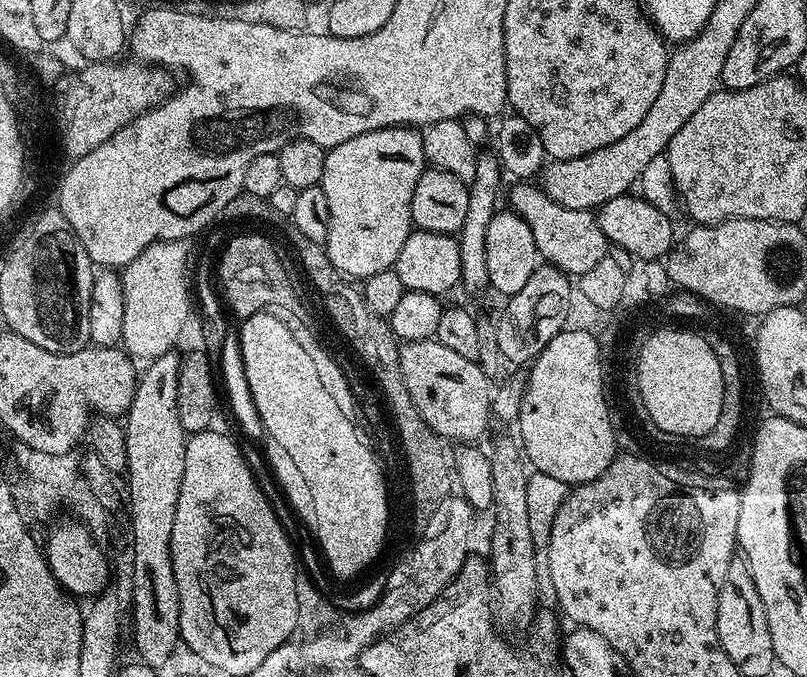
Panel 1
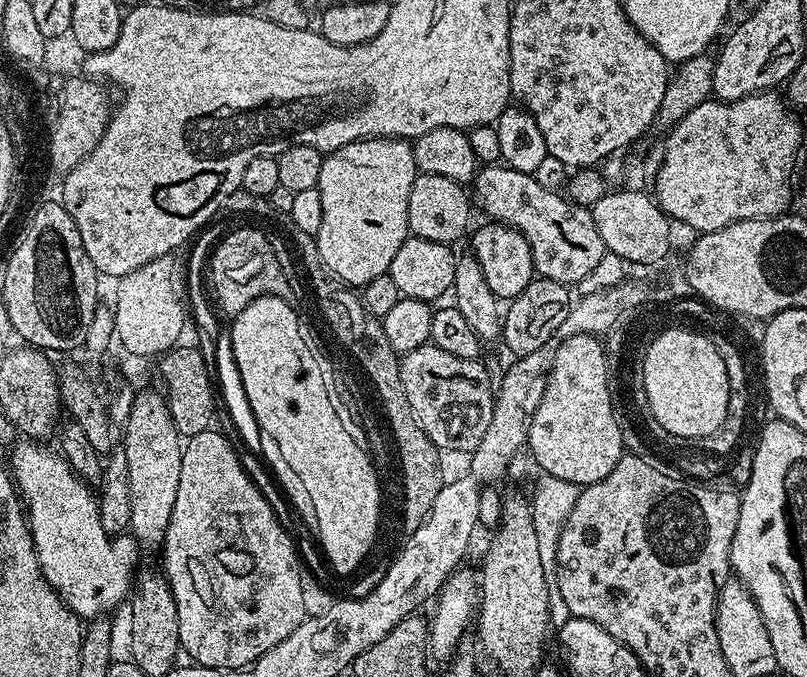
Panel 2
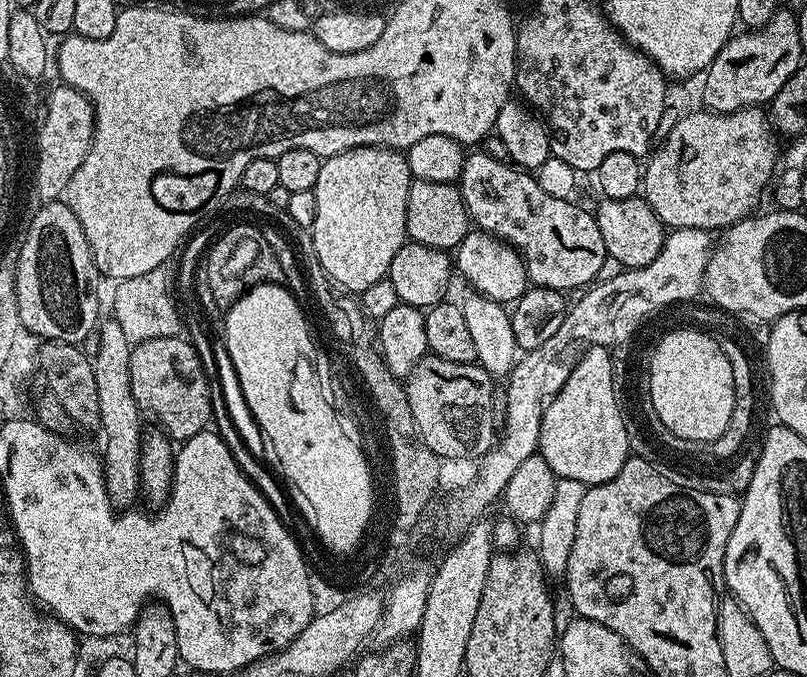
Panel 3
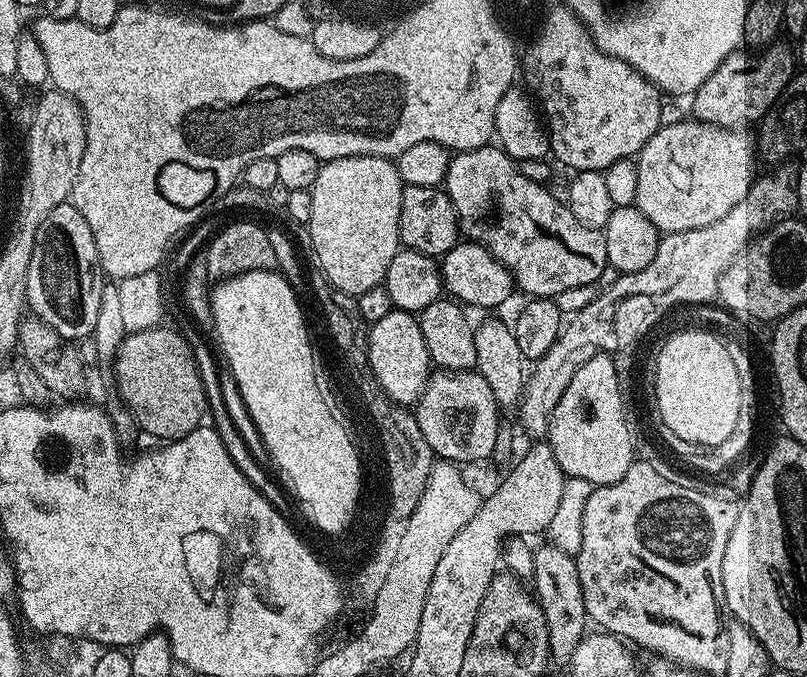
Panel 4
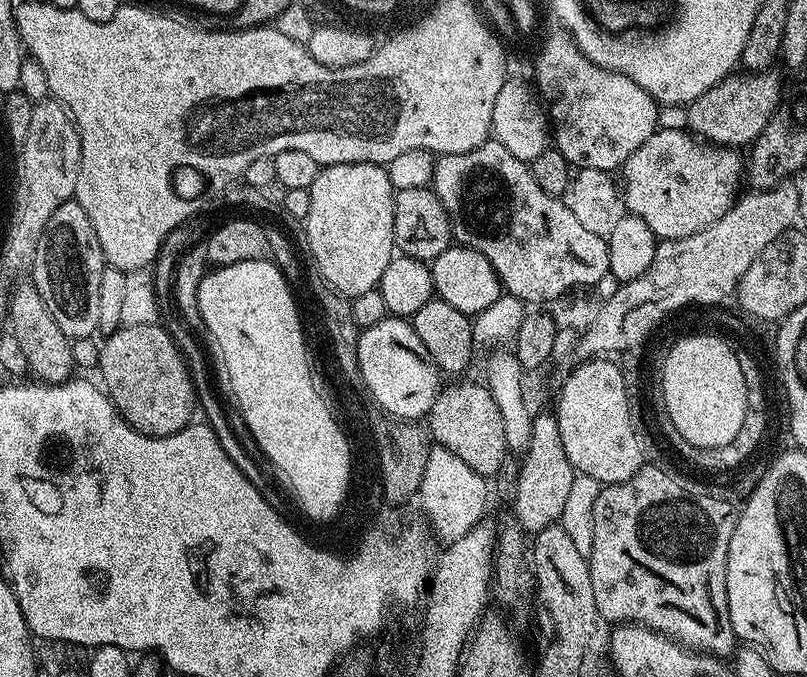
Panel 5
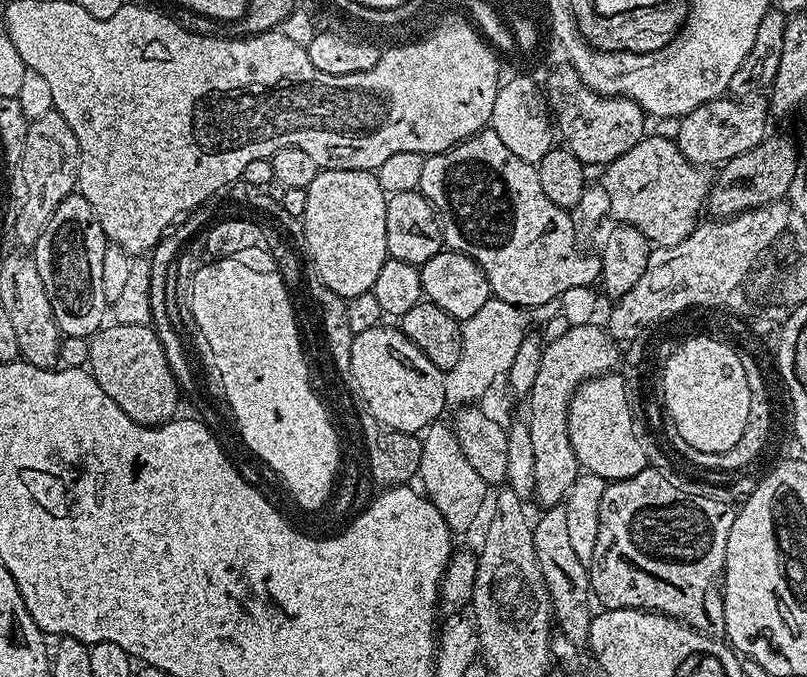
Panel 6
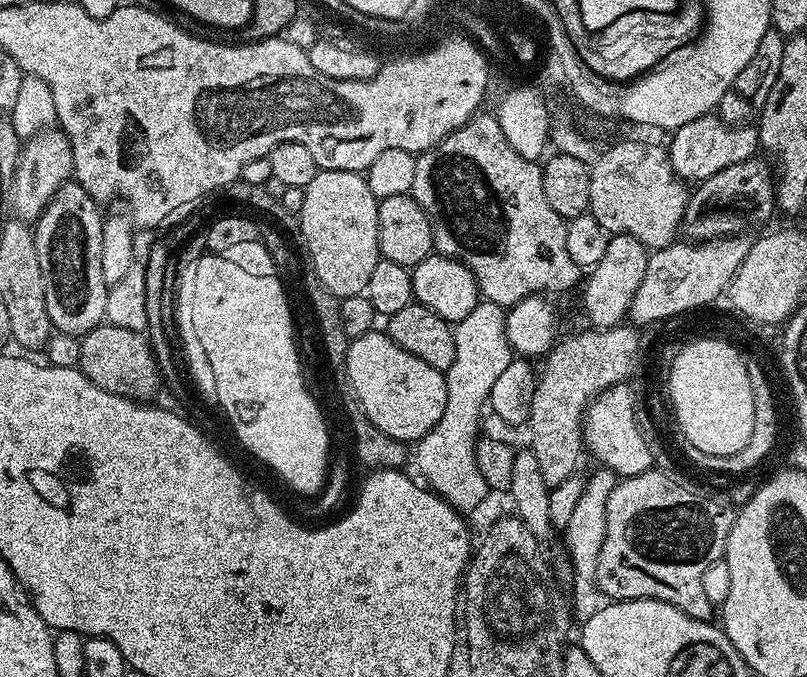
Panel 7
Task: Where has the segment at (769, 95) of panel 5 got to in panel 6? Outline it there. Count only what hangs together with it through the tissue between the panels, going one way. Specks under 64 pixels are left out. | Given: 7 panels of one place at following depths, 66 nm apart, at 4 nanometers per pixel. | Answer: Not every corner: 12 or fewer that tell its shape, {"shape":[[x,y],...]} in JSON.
{"shape":[[760,98],[711,100],[679,117],[678,150],[719,166],[765,138]]}

